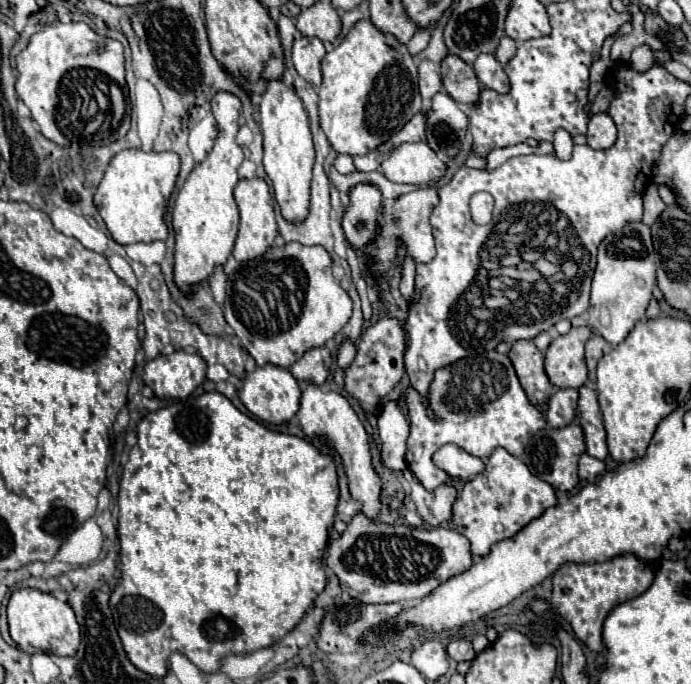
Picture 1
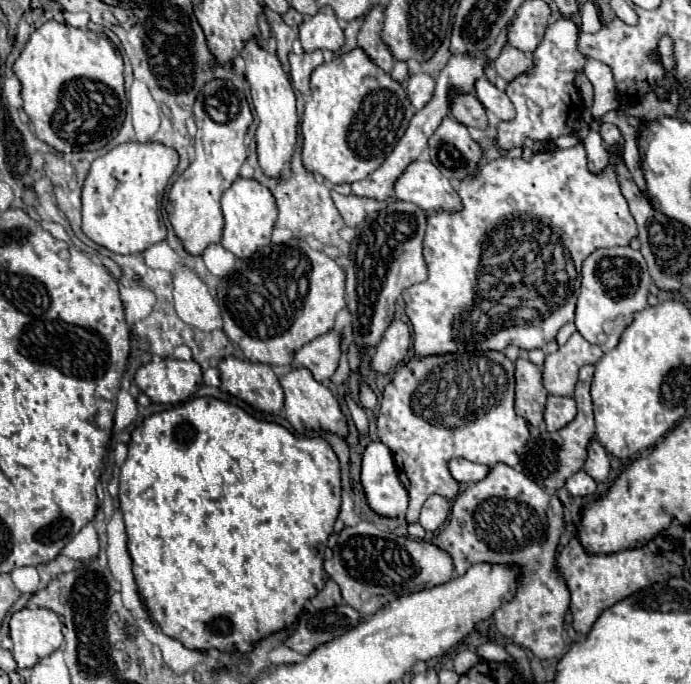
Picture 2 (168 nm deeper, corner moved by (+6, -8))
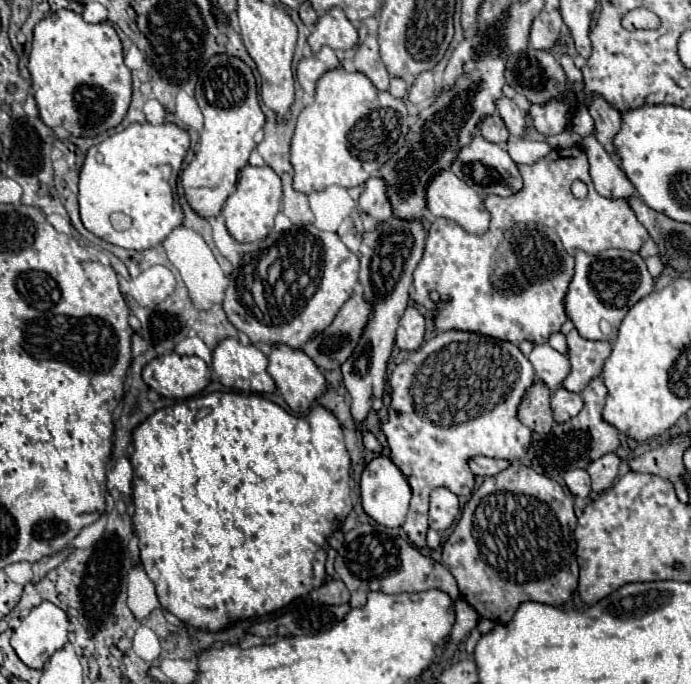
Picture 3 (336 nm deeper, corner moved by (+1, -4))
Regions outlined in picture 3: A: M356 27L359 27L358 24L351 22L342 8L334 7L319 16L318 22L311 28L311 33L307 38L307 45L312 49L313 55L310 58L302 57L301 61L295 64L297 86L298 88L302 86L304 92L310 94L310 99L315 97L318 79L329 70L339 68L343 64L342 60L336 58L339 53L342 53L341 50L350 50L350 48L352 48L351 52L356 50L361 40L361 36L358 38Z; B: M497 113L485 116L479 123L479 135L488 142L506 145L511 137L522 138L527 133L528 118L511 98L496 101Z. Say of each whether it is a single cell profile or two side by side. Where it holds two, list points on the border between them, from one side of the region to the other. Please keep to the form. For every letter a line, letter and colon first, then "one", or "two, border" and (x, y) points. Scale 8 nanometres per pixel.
A: two, border (313, 53), (317, 52), (324, 45), (331, 47), (338, 53)
B: two, border (497, 112), (503, 124), (511, 136)

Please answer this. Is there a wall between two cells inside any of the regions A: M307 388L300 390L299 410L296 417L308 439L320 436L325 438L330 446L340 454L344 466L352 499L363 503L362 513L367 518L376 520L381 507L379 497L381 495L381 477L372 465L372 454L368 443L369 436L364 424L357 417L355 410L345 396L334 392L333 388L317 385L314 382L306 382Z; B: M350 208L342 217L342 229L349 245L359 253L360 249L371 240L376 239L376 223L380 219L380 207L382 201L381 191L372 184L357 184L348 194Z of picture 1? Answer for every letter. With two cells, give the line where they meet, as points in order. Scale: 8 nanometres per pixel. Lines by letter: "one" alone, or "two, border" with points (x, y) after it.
A: one
B: one

